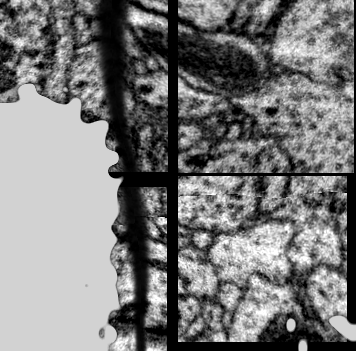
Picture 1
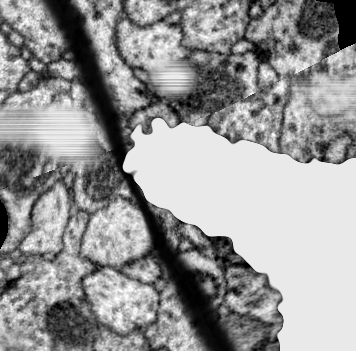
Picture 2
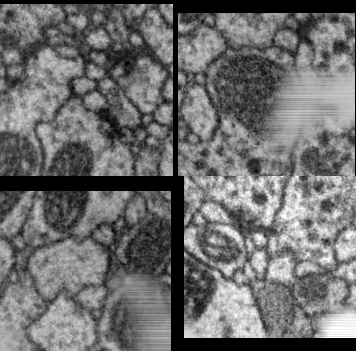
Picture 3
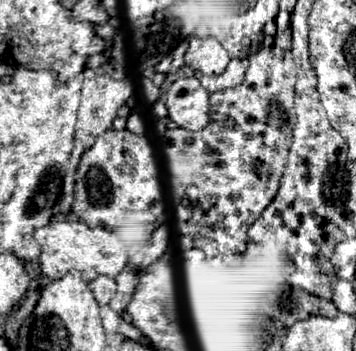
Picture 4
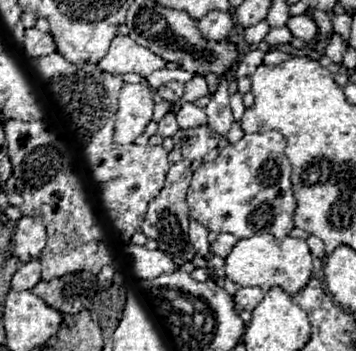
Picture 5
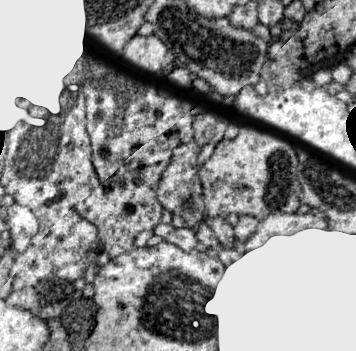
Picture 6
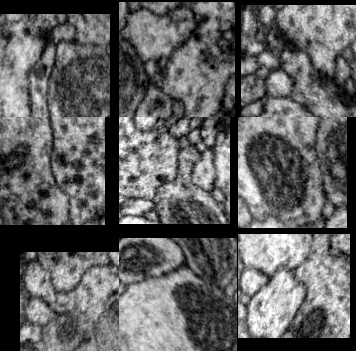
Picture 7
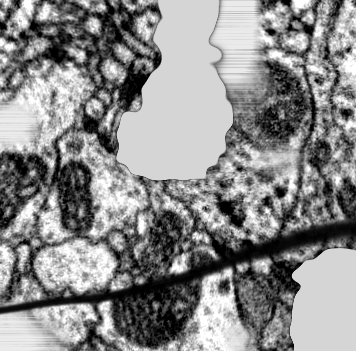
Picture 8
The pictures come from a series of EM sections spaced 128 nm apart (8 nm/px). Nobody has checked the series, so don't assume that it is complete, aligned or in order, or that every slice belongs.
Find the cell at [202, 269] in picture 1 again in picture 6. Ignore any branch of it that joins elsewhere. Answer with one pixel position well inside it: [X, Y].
[222, 231]

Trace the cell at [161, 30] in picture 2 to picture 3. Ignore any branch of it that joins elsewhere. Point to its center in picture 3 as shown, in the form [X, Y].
[192, 54]

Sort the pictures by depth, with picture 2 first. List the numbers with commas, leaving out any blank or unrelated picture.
2, 7, 3, 8, 5, 6, 4, 1

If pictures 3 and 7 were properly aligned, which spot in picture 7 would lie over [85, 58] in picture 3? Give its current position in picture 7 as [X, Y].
[264, 58]

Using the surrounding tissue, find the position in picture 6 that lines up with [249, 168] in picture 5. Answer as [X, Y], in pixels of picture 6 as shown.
[261, 152]

